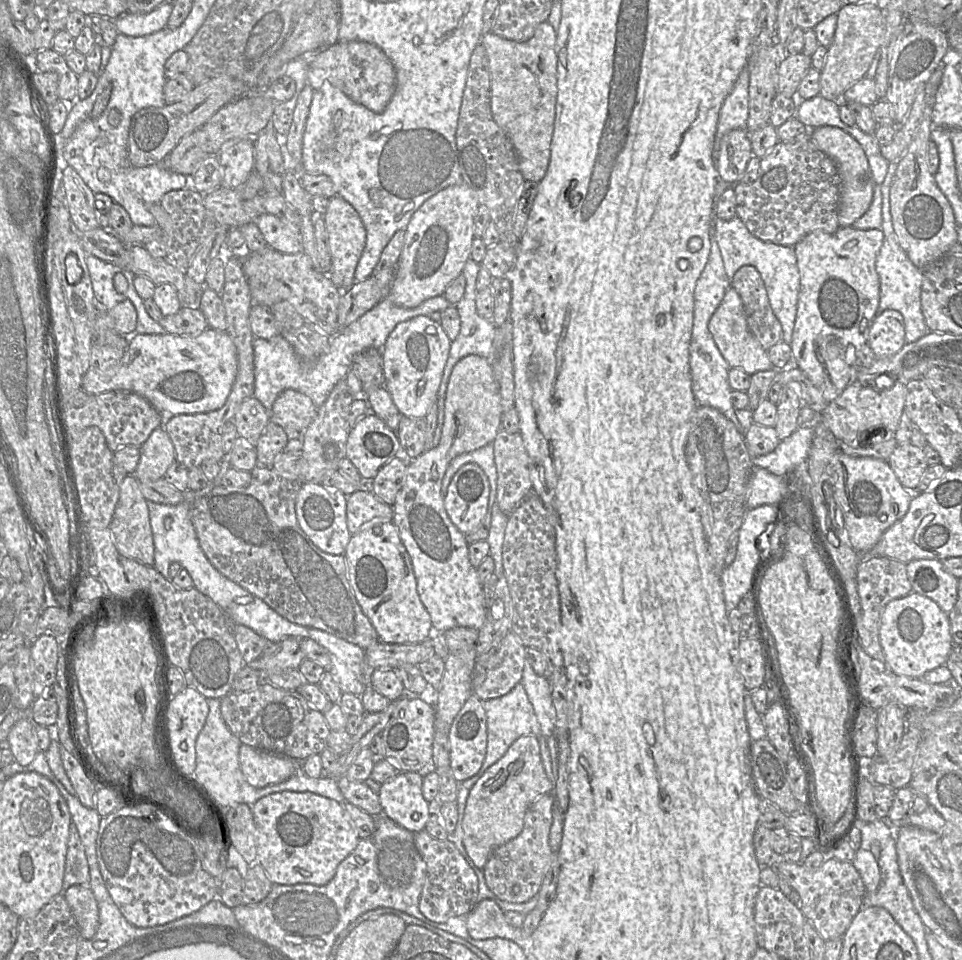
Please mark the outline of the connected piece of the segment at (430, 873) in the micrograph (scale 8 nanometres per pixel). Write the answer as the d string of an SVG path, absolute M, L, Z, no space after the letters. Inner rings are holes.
M424 829L414 834L415 846L426 863L419 910L431 921L444 923L456 916L467 915L478 900L478 879L473 869L450 839L438 840Z

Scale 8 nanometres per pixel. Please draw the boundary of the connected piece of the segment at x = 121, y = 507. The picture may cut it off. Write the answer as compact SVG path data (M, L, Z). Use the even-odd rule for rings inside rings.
M133 474L127 475L121 483L119 499L109 529L120 555L148 566L154 565L155 549L148 501L140 490L139 480Z

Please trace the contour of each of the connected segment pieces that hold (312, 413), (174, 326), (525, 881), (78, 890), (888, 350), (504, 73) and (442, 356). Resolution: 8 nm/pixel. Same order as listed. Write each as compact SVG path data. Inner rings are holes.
M287 389L276 398L271 420L286 432L288 439L301 437L317 415L318 408L305 394Z
M181 307L177 313L163 317L158 323L167 333L177 335L198 335L209 328L199 307Z
M553 793L540 796L528 808L521 833L491 853L483 873L489 890L500 900L523 903L538 894L554 855L557 854L549 844L554 804Z
M72 885L64 897L77 922L81 939L91 939L99 927L99 909L90 888Z
M892 309L877 314L868 333L867 344L878 358L900 351L906 344L903 316Z
M545 21L531 39L516 42L493 32L483 35L491 79L491 111L494 121L511 141L524 180L540 182L550 162L557 100L557 33Z
M416 316L396 325L381 350L384 387L402 416L425 418L436 400L451 340L440 323Z

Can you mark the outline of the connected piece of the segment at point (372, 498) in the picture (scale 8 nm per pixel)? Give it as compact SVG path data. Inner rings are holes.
M357 490L347 496L346 520L347 528L351 536L356 534L364 523L367 523L376 517L392 521L392 506L377 498L371 490Z

